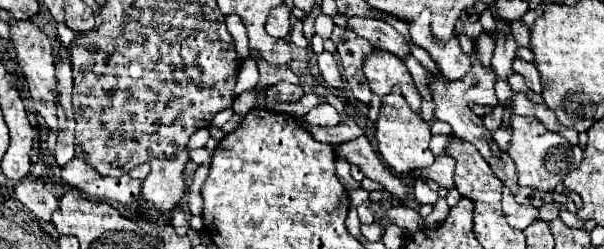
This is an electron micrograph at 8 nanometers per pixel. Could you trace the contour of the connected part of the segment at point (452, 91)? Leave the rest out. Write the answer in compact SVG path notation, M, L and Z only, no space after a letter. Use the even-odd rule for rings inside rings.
M476 53L471 55L471 61L474 63L474 71L470 73L470 77L464 77L460 81L448 81L444 75L434 75L432 71L430 73L430 93L432 93L432 103L434 103L434 115L436 119L440 121L446 121L450 127L452 127L452 133L462 139L462 141L470 141L478 151L480 155L488 161L488 165L492 167L494 175L498 179L502 179L502 183L506 183L512 193L516 195L516 201L522 203L522 205L534 205L534 207L542 207L544 203L552 203L552 195L550 193L540 193L536 189L522 189L518 185L518 177L516 177L516 171L514 171L514 161L510 159L510 155L506 153L500 153L498 145L494 143L492 139L492 133L484 129L482 125L482 117L474 115L472 109L470 109L470 103L480 103L480 105L496 105L496 95L494 95L494 73L492 69L484 69L478 61L476 61Z

